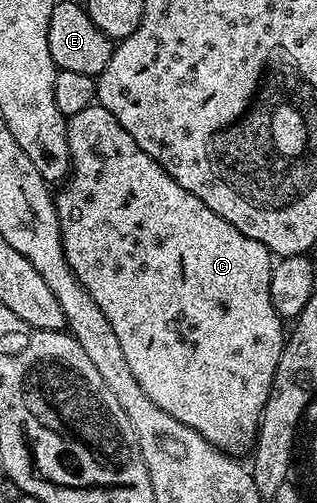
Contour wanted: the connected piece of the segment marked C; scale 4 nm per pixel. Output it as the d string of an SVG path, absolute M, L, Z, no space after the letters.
M96 102L90 104L81 114L73 114L67 121L67 145L71 155L71 171L65 183L54 193L55 210L59 219L61 230L61 242L65 250L65 258L73 270L73 274L85 286L85 290L101 306L101 314L109 318L109 326L117 334L117 342L121 342L121 350L125 354L125 362L129 362L129 370L133 372L133 378L137 380L137 386L149 396L149 398L165 410L165 414L173 414L177 422L185 422L205 442L209 442L214 448L227 453L228 456L243 458L254 449L255 435L259 433L259 420L263 416L263 408L267 405L267 399L273 386L273 378L277 370L277 362L281 358L281 350L285 343L285 321L283 317L273 310L269 298L269 278L273 267L273 254L264 244L253 238L245 238L237 226L225 222L201 198L189 194L185 186L177 186L171 175L162 168L133 138L129 138L129 130L109 114Z

